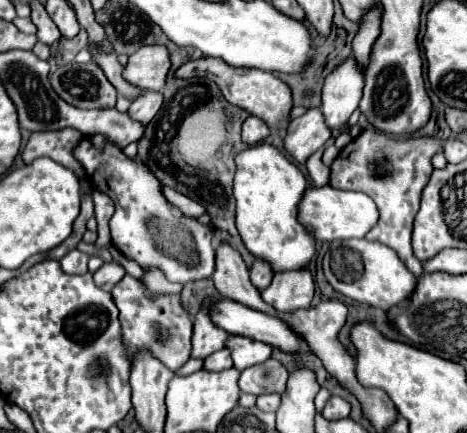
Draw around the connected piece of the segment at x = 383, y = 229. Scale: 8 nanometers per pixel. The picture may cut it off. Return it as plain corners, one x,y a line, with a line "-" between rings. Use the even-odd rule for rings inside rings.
373,128
363,130
355,140
351,140
335,158
331,166
329,184
339,190
359,190
373,198
379,208
379,222
365,236
367,240
377,240
393,248
405,266
421,276
421,262
411,250
413,218
419,212
421,192
433,172
431,158
441,152
443,142
435,138
393,138
385,132
375,132

